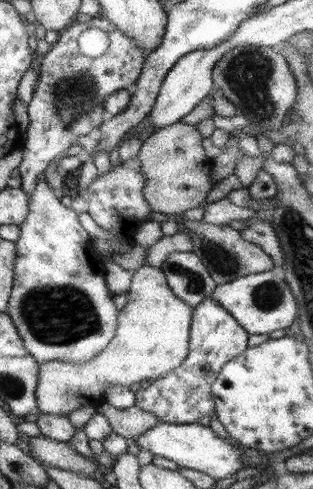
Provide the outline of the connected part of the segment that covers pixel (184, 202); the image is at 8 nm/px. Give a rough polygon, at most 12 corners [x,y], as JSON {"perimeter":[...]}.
{"perimeter":[[194,126],[155,129],[136,157],[151,211],[204,203],[211,161]]}

